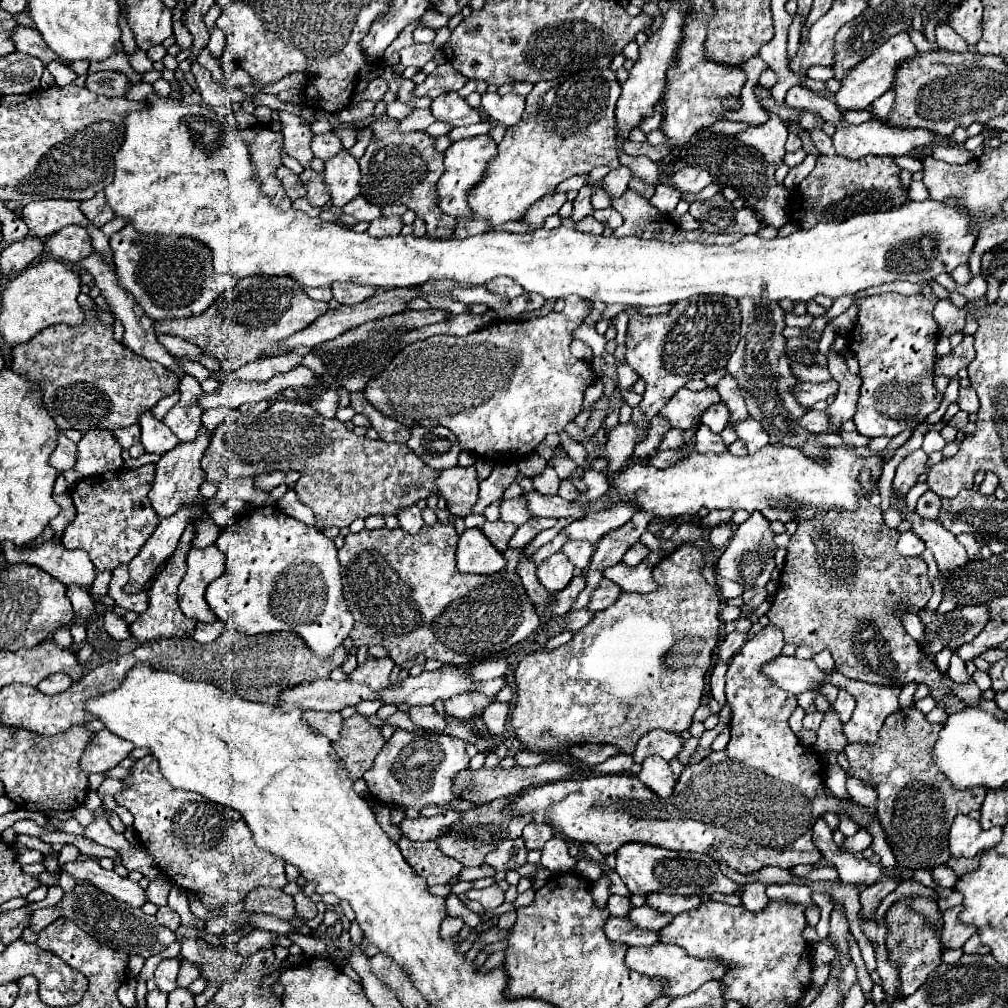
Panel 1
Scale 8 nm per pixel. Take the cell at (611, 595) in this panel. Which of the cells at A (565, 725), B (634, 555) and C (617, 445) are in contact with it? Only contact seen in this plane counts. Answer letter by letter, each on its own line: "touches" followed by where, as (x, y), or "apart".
A: touches (610, 605)
B: apart
C: apart

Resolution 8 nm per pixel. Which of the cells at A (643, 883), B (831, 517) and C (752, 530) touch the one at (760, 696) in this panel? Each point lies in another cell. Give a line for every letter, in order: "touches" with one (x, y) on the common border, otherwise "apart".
A: touches (667, 848)
B: touches (780, 630)
C: apart

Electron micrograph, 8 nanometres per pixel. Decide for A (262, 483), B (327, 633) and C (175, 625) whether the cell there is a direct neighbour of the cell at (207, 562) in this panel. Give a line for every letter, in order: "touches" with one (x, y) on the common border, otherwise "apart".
A: apart
B: touches (213, 580)
C: touches (178, 587)

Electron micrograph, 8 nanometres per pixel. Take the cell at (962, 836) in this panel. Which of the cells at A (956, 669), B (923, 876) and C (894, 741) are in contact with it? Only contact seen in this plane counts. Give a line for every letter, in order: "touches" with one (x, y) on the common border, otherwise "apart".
A: apart
B: apart
C: touches (949, 830)

